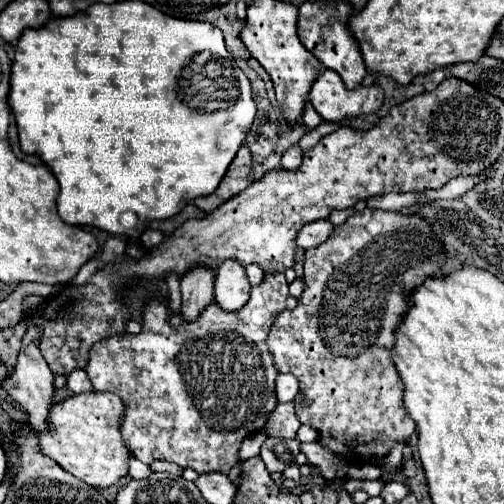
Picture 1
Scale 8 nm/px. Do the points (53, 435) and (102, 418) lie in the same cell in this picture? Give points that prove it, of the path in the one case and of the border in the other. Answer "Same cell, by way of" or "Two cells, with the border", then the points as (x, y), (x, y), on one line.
Same cell, by way of (102, 421)

